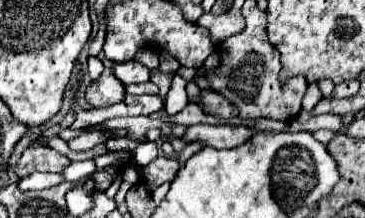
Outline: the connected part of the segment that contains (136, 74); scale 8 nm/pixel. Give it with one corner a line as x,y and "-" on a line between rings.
127,61
127,63
115,65
115,67
113,67
113,75
115,75
123,85
149,81
149,69
147,69
145,65
141,65
139,61

